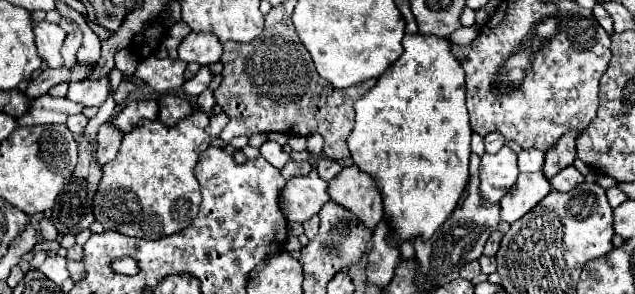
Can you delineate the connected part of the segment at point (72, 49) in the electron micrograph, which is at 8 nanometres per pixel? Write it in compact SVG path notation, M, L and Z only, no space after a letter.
M77 30L77 32L73 32L73 34L67 34L67 38L65 38L65 42L63 42L63 48L61 48L61 56L63 56L63 62L65 62L65 66L75 66L75 54L77 54L77 50L81 48L81 40L83 40L83 34L81 34L81 30Z

